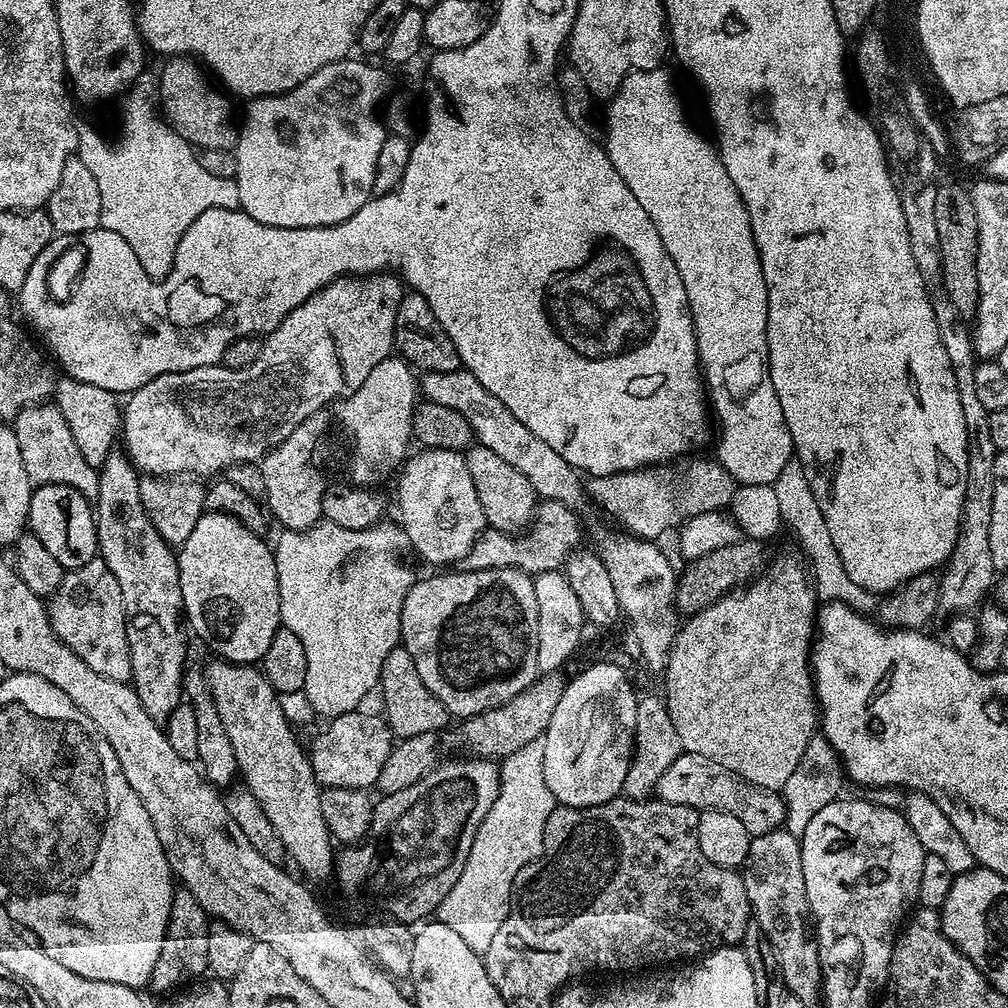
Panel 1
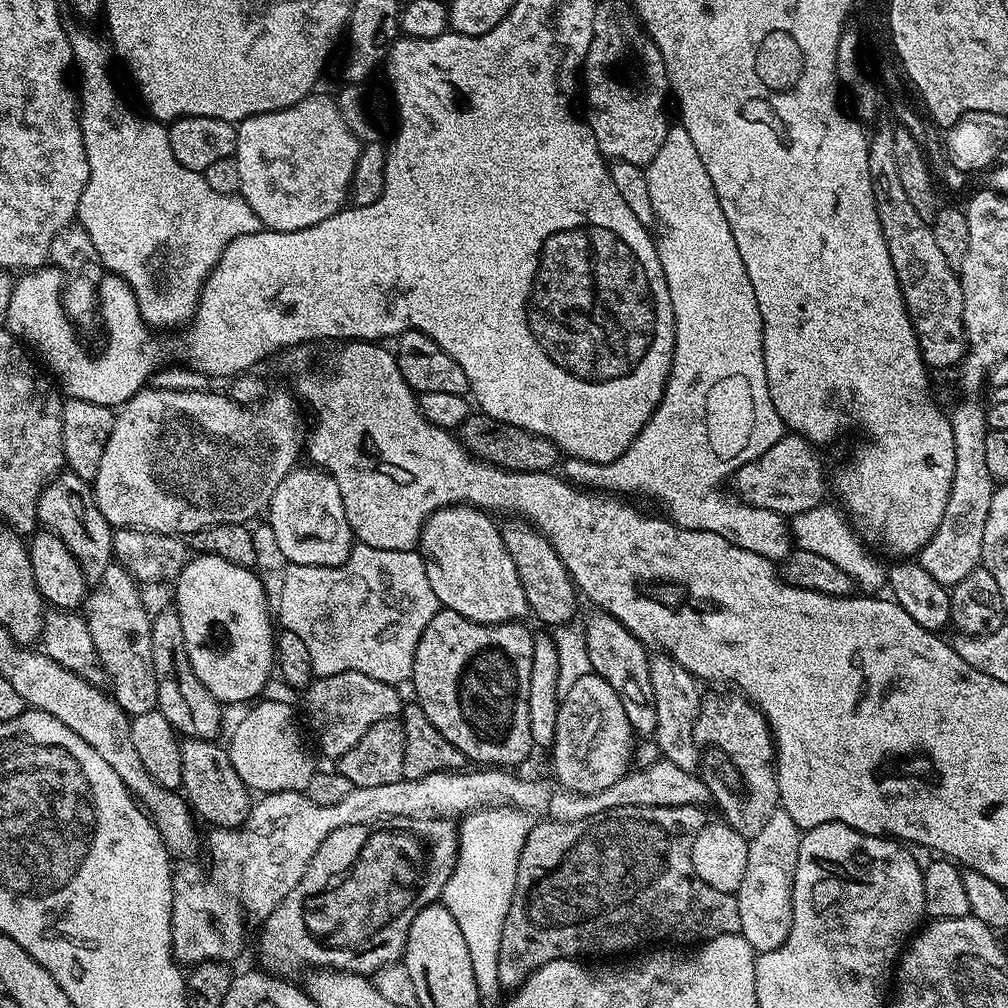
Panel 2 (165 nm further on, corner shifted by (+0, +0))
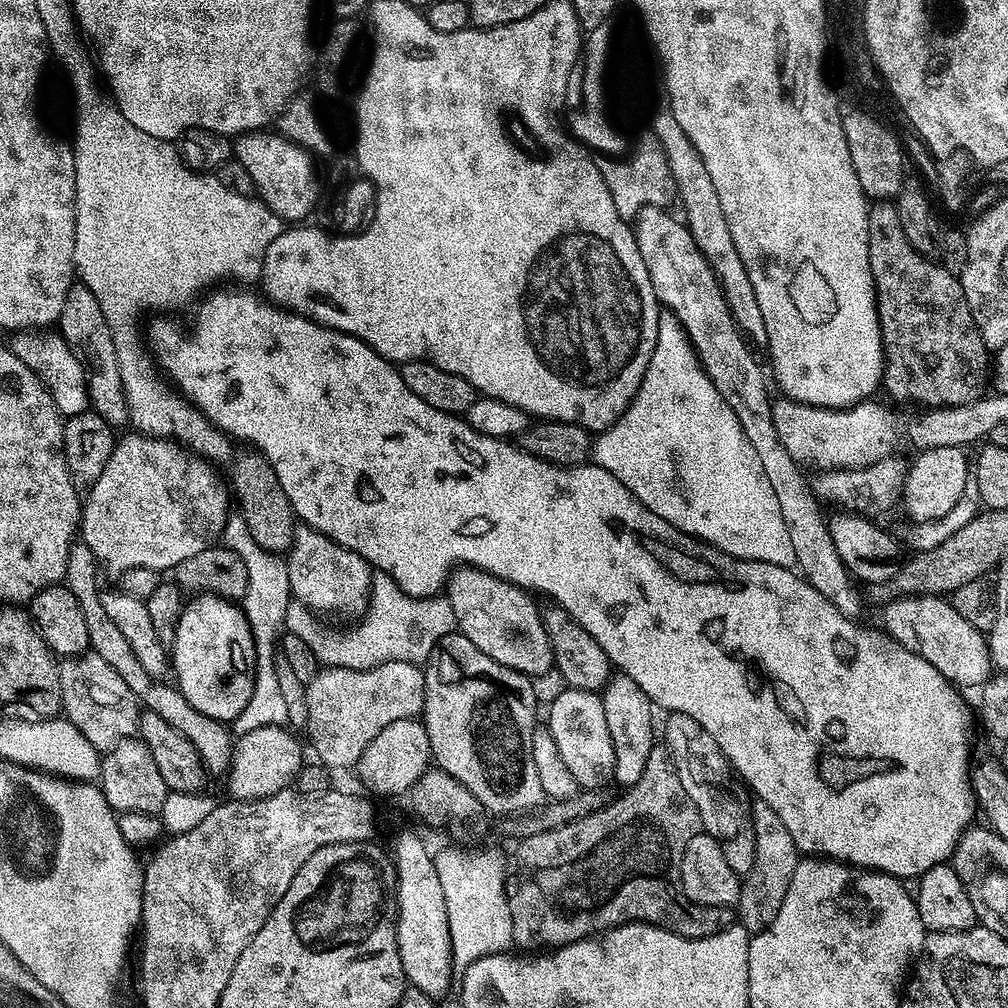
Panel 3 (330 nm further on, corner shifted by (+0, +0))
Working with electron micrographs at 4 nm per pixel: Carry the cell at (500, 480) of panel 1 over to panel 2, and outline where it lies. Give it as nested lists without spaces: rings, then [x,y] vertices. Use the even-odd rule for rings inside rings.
[[[508,518],[502,524],[500,533],[502,542],[514,558],[514,566],[518,570],[518,578],[522,582],[522,590],[526,594],[529,613],[537,616],[544,624],[564,624],[576,612],[578,589],[572,583],[572,575],[566,570],[562,558],[554,550],[549,540],[534,525],[523,518]]]

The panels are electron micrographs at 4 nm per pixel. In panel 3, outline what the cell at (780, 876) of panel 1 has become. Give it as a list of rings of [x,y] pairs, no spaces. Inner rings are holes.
[[[753,799],[751,803],[752,813],[750,813],[750,819],[756,849],[754,850],[754,864],[750,867],[747,876],[743,877],[740,885],[740,898],[738,901],[740,916],[738,912],[738,920],[748,929],[749,933],[755,934],[766,926],[770,926],[770,922],[774,922],[774,918],[778,918],[778,910],[782,910],[782,898],[786,898],[786,890],[790,890],[790,878],[794,878],[798,853],[794,846],[794,838],[790,838],[790,830],[786,830],[782,818],[778,818],[778,814],[774,814],[774,810],[770,810],[770,806],[766,806],[766,802]]]

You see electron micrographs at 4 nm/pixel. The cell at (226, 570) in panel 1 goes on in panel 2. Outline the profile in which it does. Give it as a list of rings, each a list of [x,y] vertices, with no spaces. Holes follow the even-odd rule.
[[[196,554],[174,581],[176,601],[174,607],[182,622],[186,653],[194,674],[202,680],[203,686],[220,701],[221,705],[244,704],[255,701],[263,693],[274,672],[276,659],[276,636],[272,632],[274,616],[270,611],[262,582],[252,568],[244,568],[221,556]]]

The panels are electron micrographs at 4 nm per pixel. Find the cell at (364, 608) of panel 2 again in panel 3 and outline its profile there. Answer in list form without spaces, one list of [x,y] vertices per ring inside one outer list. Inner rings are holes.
[[[383,574],[373,575],[372,593],[368,595],[368,608],[364,615],[353,623],[356,625],[349,632],[334,632],[330,628],[323,628],[316,620],[319,620],[317,613],[309,610],[305,604],[293,602],[288,605],[284,626],[287,631],[298,634],[298,638],[302,638],[302,642],[306,642],[310,650],[314,650],[321,665],[329,668],[349,668],[355,672],[370,670],[386,662],[410,662],[423,665],[432,657],[432,652],[438,646],[438,642],[446,638],[446,634],[457,631],[454,610],[443,595],[437,594],[427,598],[411,596],[402,591],[390,577]]]

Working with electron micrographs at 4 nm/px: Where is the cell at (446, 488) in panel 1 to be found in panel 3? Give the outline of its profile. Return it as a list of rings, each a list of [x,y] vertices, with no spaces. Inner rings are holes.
[[[461,567],[448,577],[446,599],[454,610],[459,632],[482,654],[490,654],[494,662],[521,672],[523,676],[537,678],[553,667],[550,638],[544,629],[541,609],[531,595],[516,584],[506,582],[481,568]]]

